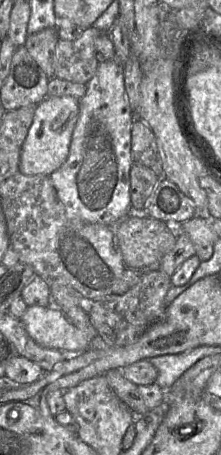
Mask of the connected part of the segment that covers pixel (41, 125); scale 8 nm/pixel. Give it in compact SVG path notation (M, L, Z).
M72 96L46 97L35 107L33 122L20 152L19 172L27 176L50 176L69 155L72 135L79 117L80 100Z

